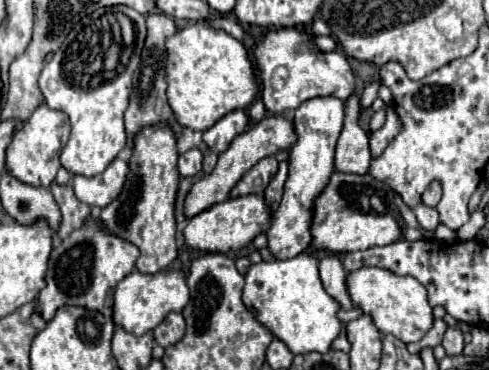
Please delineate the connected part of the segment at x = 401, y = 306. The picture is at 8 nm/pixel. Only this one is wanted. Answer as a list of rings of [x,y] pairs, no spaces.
[[[364,266],[360,270],[348,272],[346,286],[354,306],[368,314],[382,334],[394,334],[402,342],[420,342],[432,328],[434,320],[426,290],[412,276],[398,276],[386,268]]]

